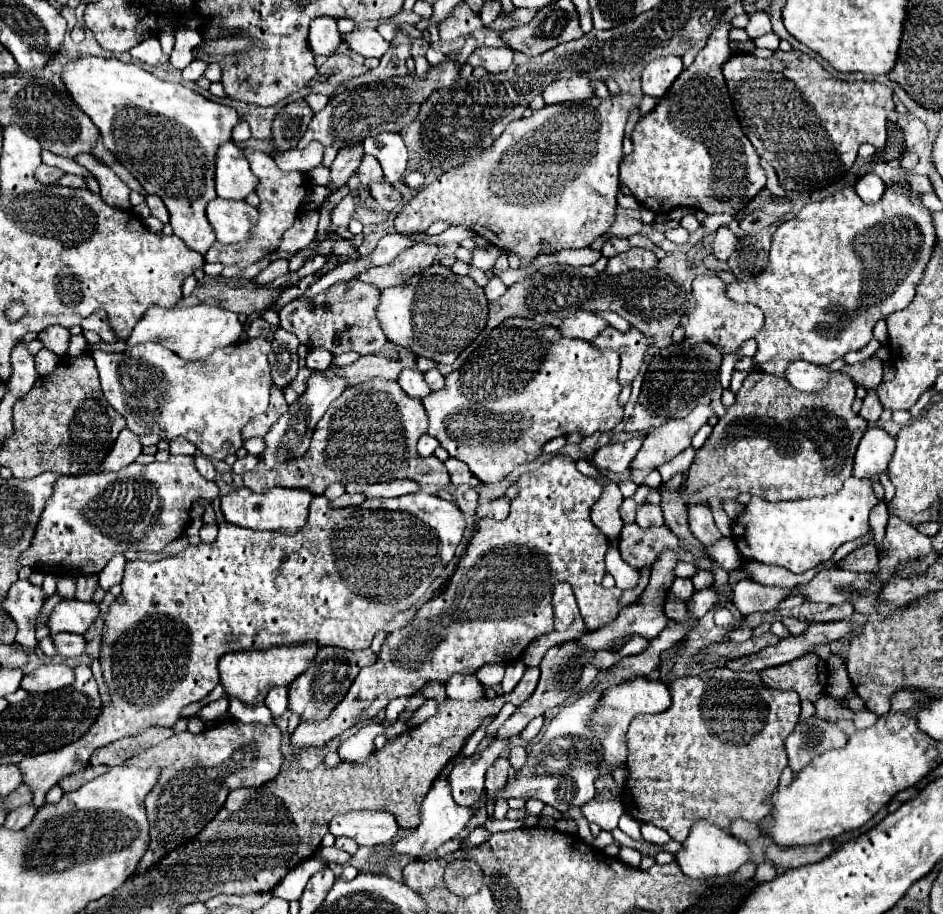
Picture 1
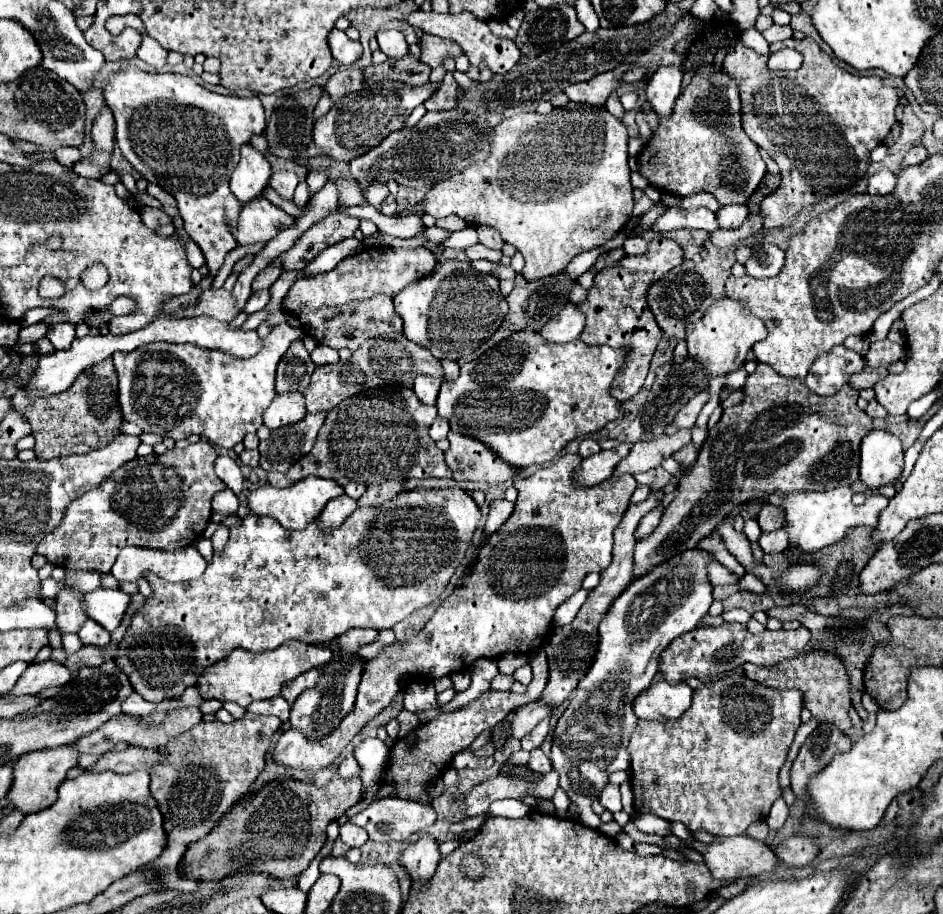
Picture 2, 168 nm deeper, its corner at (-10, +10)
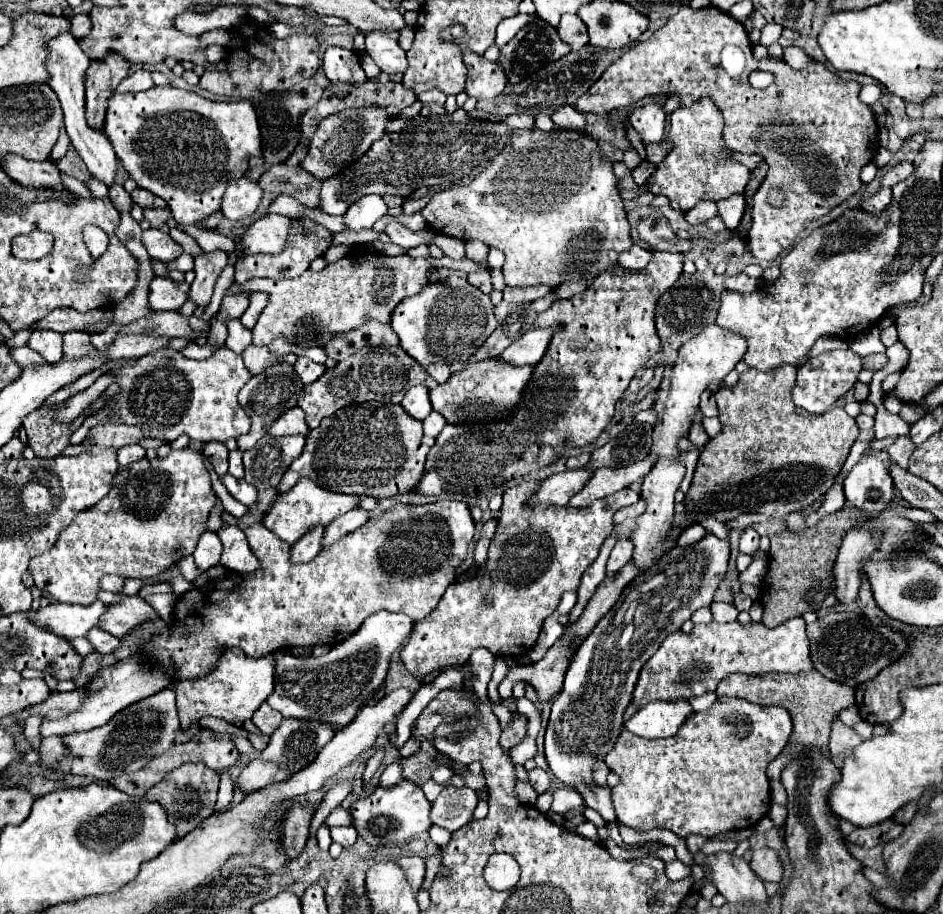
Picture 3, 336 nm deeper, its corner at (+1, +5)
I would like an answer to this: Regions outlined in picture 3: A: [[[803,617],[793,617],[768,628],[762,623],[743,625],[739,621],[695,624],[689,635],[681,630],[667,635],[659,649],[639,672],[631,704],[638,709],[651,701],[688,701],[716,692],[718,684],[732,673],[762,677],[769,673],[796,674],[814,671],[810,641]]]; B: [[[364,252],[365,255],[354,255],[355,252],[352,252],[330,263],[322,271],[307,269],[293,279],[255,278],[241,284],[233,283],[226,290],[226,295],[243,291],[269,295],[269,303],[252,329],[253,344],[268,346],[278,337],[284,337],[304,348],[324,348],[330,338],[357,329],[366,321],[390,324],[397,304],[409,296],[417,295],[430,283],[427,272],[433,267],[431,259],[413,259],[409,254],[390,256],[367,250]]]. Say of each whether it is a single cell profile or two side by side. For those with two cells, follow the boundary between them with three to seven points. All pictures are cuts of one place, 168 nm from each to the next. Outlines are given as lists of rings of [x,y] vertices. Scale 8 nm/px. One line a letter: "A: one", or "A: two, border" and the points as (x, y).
A: one
B: one

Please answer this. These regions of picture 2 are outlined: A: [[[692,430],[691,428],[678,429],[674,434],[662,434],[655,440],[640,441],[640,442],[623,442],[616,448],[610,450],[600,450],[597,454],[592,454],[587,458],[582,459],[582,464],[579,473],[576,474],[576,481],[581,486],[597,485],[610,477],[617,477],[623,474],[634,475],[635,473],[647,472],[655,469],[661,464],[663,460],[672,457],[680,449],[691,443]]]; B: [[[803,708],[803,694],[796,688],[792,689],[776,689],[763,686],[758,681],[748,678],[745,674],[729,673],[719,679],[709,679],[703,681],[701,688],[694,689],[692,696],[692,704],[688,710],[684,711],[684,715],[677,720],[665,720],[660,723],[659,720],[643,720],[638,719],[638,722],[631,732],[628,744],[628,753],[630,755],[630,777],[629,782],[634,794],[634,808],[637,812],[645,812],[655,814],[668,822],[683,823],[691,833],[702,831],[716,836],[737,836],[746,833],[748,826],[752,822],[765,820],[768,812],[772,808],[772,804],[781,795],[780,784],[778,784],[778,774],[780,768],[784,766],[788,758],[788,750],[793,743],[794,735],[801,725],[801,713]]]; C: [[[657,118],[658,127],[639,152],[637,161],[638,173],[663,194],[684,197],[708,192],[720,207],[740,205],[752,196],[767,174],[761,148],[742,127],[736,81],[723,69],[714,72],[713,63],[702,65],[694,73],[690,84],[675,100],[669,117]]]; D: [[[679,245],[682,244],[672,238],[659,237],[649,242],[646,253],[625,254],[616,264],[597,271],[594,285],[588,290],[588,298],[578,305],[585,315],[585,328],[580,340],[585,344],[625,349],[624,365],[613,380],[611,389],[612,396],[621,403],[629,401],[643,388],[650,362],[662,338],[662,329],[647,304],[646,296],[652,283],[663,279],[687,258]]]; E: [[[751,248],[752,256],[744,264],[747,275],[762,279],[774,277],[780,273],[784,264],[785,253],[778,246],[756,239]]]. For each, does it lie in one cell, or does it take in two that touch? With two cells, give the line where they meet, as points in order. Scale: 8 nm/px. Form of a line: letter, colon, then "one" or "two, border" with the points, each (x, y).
A: two, border (634, 443), (630, 451), (613, 469), (613, 476)
B: one
C: one
D: one
E: one

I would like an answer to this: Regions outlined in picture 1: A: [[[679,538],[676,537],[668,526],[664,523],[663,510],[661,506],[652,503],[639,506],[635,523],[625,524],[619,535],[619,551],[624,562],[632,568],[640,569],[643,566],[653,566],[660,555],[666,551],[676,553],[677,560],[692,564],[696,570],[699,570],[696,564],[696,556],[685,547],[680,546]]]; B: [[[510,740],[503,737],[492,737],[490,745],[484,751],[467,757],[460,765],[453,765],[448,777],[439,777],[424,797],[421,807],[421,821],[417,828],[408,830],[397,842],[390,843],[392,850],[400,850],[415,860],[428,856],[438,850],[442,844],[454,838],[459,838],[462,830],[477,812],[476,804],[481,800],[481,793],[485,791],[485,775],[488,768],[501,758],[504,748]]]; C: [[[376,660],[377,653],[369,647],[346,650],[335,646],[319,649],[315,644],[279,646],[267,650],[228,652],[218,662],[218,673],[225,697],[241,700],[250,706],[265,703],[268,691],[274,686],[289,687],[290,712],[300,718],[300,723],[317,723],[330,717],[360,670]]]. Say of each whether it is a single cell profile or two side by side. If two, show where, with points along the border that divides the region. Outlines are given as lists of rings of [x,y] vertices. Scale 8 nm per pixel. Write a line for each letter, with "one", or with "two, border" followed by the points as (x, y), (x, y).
A: two, border (635, 523), (642, 528), (664, 525)
B: two, border (448, 777), (451, 797), (460, 805), (475, 806)
C: two, border (319, 649), (308, 668), (289, 686)

